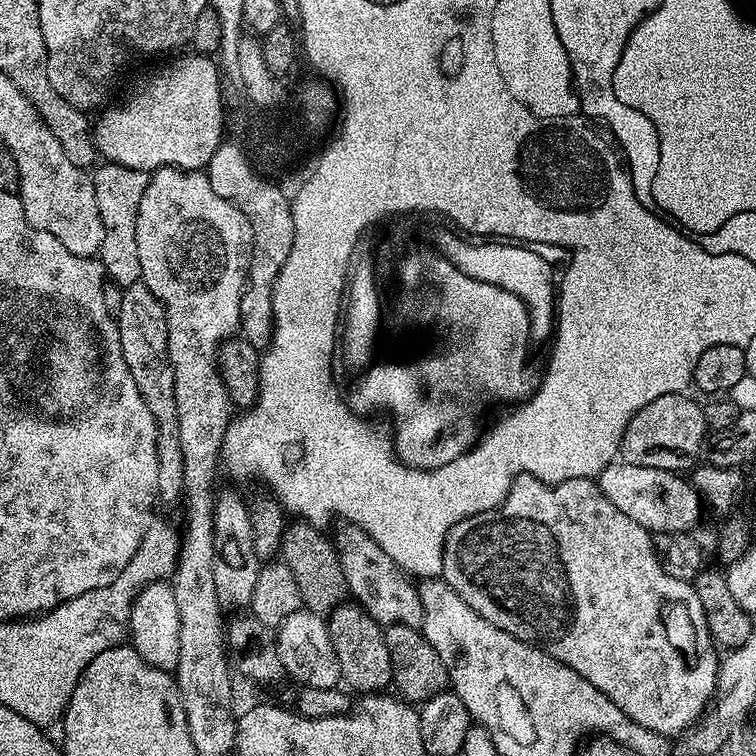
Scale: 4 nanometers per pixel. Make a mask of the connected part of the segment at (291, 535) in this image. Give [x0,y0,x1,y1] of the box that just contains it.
[279,521,348,616]

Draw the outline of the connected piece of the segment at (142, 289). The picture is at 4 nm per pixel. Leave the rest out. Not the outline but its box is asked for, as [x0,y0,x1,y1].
[115,282,183,504]

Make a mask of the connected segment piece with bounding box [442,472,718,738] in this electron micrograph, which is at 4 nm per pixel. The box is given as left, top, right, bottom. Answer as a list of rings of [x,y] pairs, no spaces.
[[[523,472],[513,480],[508,497],[496,508],[486,510],[482,514],[474,514],[462,522],[458,522],[448,532],[444,543],[444,570],[442,579],[456,591],[458,598],[470,606],[486,622],[506,630],[506,634],[514,634],[514,638],[524,640],[528,644],[549,652],[558,662],[570,666],[570,670],[578,670],[590,686],[598,686],[606,698],[610,698],[634,722],[646,726],[658,734],[669,738],[679,737],[687,733],[688,729],[705,715],[706,709],[711,705],[716,694],[716,674],[718,669],[717,645],[708,632],[706,614],[702,610],[702,602],[698,602],[695,587],[682,578],[674,578],[664,569],[661,553],[652,545],[653,533],[644,528],[634,518],[626,518],[606,494],[602,494],[599,483],[592,478],[570,478],[561,484],[544,484],[534,478],[529,472]]]

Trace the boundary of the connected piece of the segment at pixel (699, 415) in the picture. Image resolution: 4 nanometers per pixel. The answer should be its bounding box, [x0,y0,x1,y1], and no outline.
[620,392,706,474]

